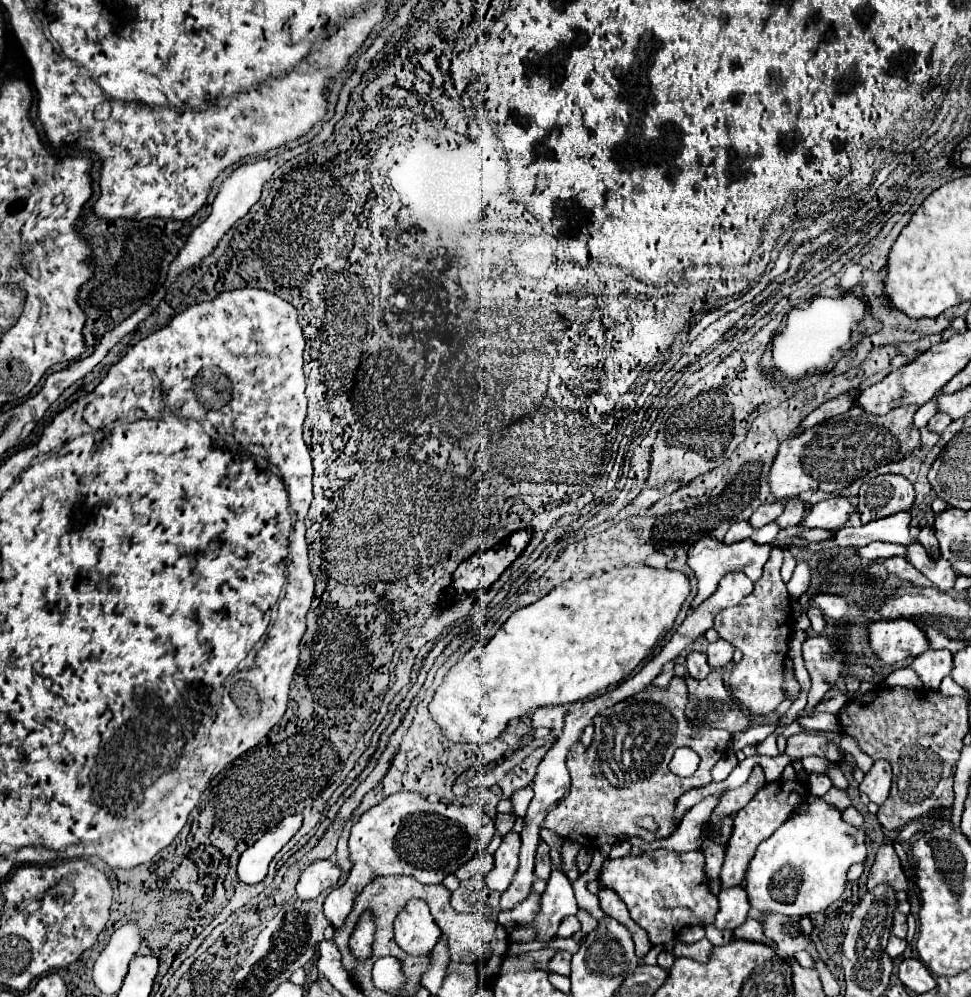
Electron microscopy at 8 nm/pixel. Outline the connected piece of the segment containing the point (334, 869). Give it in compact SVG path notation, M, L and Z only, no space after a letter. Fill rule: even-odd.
M313 861L309 867L303 869L299 877L297 895L301 899L317 899L321 891L337 885L339 875L341 871L333 861Z

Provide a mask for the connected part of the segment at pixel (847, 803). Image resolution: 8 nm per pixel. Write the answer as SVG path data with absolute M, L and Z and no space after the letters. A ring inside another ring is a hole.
M829 789L825 795L823 795L823 799L827 801L827 803L831 803L833 807L837 807L837 809L845 809L845 807L851 807L851 799L847 797L847 793L845 791L841 791L841 789Z

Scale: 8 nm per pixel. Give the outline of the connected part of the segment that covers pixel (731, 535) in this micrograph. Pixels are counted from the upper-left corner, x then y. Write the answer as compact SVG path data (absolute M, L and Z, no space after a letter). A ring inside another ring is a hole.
M741 521L741 523L735 523L735 525L727 531L723 543L737 543L737 541L741 541L741 539L745 539L745 537L751 537L751 535L753 535L753 527L751 527L747 521Z

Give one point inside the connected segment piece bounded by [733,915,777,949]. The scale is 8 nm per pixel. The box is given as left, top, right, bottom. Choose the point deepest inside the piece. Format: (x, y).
(752, 930)

